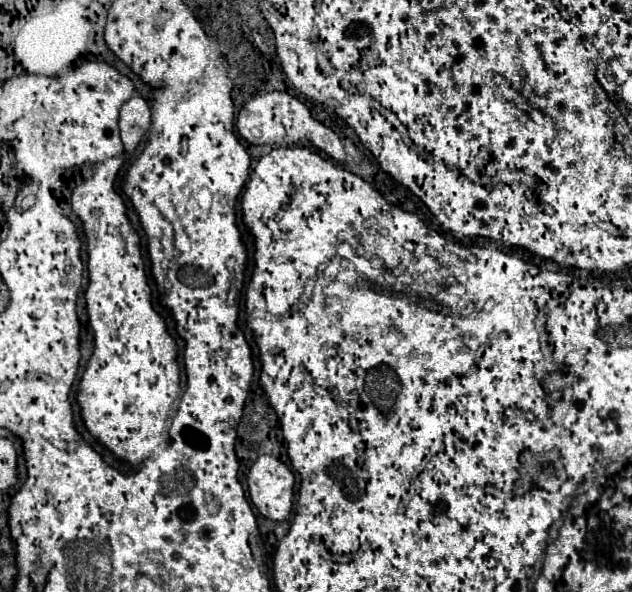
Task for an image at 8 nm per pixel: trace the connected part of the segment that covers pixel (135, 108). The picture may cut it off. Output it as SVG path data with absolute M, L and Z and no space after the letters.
M142 96L130 98L120 110L120 130L124 150L130 152L138 146L150 126L150 108Z

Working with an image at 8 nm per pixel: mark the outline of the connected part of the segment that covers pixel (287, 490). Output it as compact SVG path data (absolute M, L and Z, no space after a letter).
M260 456L248 472L248 492L256 510L268 520L288 520L292 512L296 478L292 470L274 456Z

